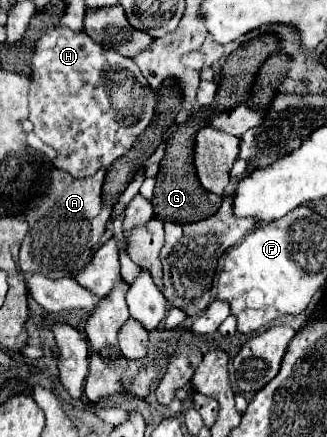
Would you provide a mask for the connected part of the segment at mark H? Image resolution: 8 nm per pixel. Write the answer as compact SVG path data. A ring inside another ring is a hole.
M61 26L41 32L41 38L35 44L29 102L29 120L35 126L33 132L47 146L57 150L59 158L55 158L53 164L69 172L73 178L93 176L97 170L109 168L115 160L125 156L141 132L151 124L157 106L155 94L131 58L119 56L117 52L95 44L85 32L71 32L69 28Z

